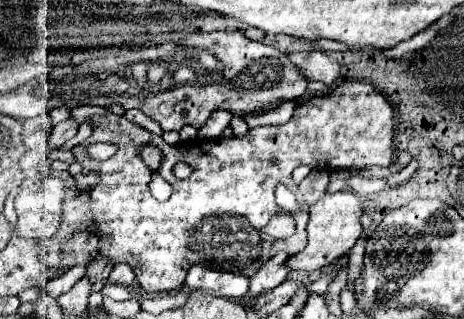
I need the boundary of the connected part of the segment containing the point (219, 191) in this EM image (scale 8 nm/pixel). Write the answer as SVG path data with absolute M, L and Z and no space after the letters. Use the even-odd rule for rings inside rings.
M346 81L332 95L298 103L292 119L284 125L254 127L244 137L222 141L192 139L180 149L114 113L92 117L92 121L96 129L82 145L108 141L116 143L118 151L108 161L92 161L82 153L82 169L98 171L100 181L90 191L80 191L73 177L67 176L65 196L75 195L76 231L68 229L72 225L64 225L62 217L56 239L62 241L62 251L74 251L76 263L88 263L98 251L112 261L130 263L146 293L180 289L192 263L252 277L264 261L272 257L268 249L270 239L264 239L262 229L278 215L274 187L276 183L294 185L292 171L298 165L334 171L364 169L370 165L388 167L394 161L392 137L396 111L386 95L364 81ZM144 145L154 145L162 151L158 173L174 187L166 203L158 203L146 189L146 173L150 173L150 169L140 157ZM176 163L192 165L194 173L184 181L176 179L172 175Z

